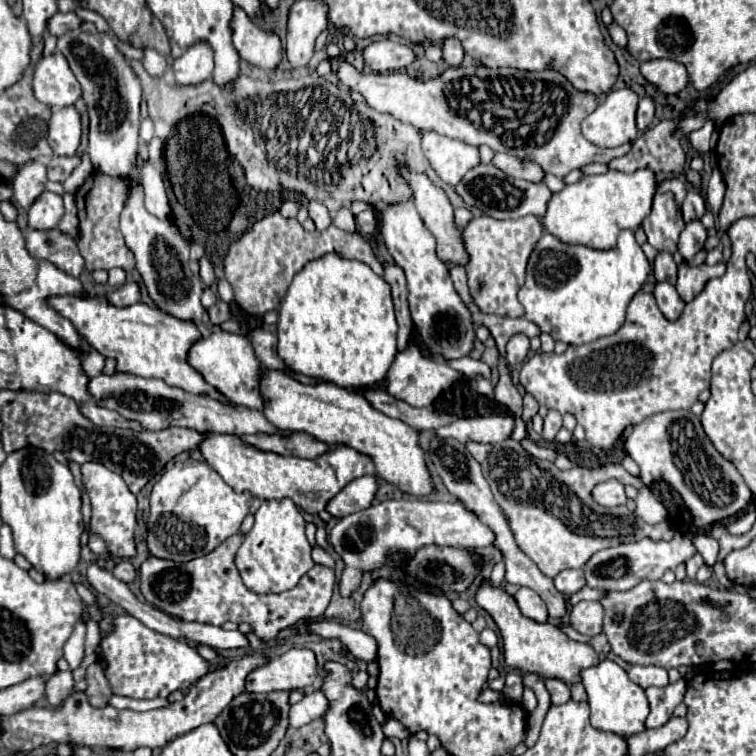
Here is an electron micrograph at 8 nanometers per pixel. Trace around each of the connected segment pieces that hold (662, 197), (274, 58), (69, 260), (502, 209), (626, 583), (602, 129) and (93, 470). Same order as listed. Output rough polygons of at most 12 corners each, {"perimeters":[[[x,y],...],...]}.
{"perimeters":[[[680,178],[658,184],[642,228],[656,250],[674,254],[682,230]],[[234,8],[232,40],[264,70],[282,62],[282,42]],[[28,230],[34,258],[80,276],[84,258],[70,234]],[[474,166],[454,190],[498,220],[544,216],[548,186]],[[682,534],[604,548],[584,564],[590,588],[630,590],[696,554]],[[610,92],[584,118],[582,134],[600,148],[638,138],[638,96]],[[82,464],[92,532],[116,558],[136,554],[136,496],[120,474]]]}

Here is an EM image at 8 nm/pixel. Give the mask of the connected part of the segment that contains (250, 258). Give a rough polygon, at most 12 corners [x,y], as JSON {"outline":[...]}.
{"outline":[[256,220],[224,260],[234,302],[276,310],[306,262],[328,252],[384,274],[366,238]]}

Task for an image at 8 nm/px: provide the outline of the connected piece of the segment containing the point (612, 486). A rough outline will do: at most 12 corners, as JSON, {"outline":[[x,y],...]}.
{"outline":[[606,480],[592,488],[592,500],[604,508],[626,504],[624,486]]}

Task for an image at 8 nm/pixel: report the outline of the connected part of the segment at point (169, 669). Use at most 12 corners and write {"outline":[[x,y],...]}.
{"outline":[[114,614],[112,692],[168,696],[212,670],[184,640]]}

